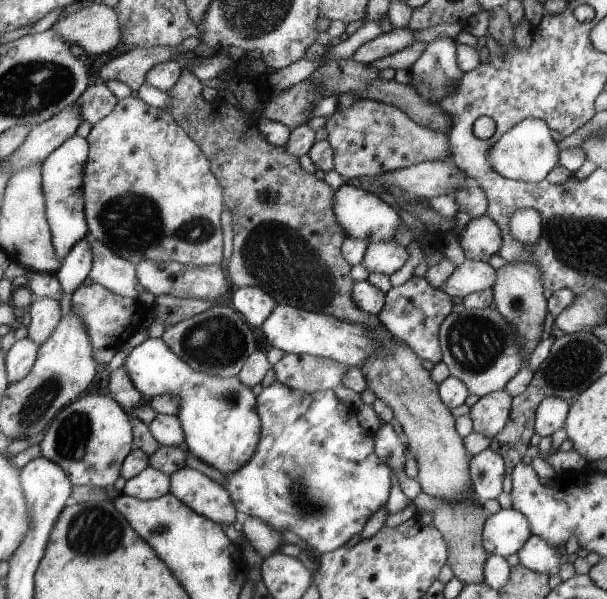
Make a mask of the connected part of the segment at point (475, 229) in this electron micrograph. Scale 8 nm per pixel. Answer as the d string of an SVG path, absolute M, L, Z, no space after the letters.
M491 217L472 218L458 237L468 260L487 262L492 255L499 255L503 244L503 231Z

